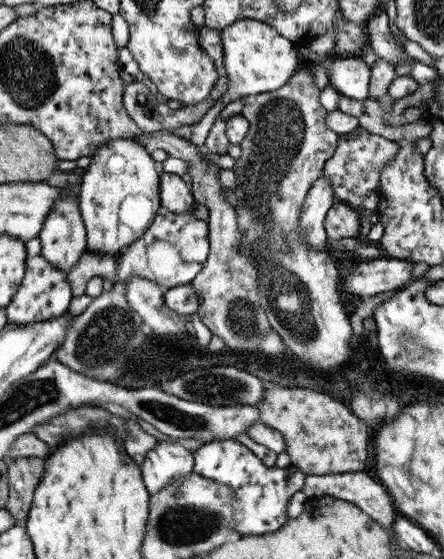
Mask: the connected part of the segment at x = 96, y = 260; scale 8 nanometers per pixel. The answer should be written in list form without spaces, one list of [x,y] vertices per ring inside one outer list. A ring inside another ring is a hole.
[[[84,253],[68,272],[67,281],[71,284],[73,297],[78,298],[86,294],[87,283],[93,277],[109,278],[115,286],[118,282],[117,268],[117,256]]]

